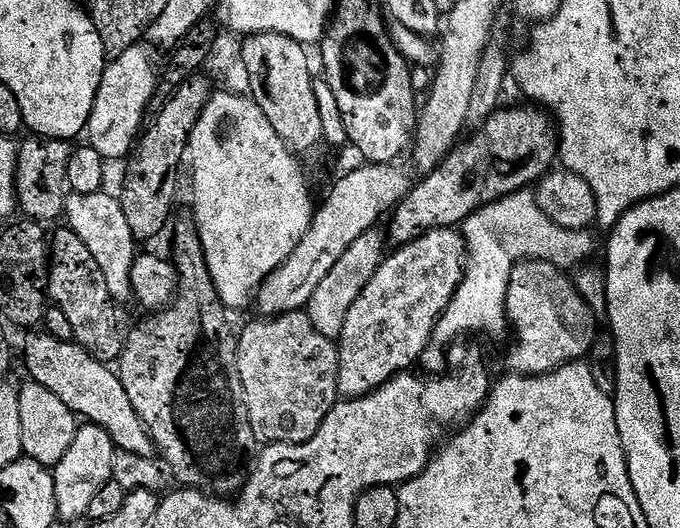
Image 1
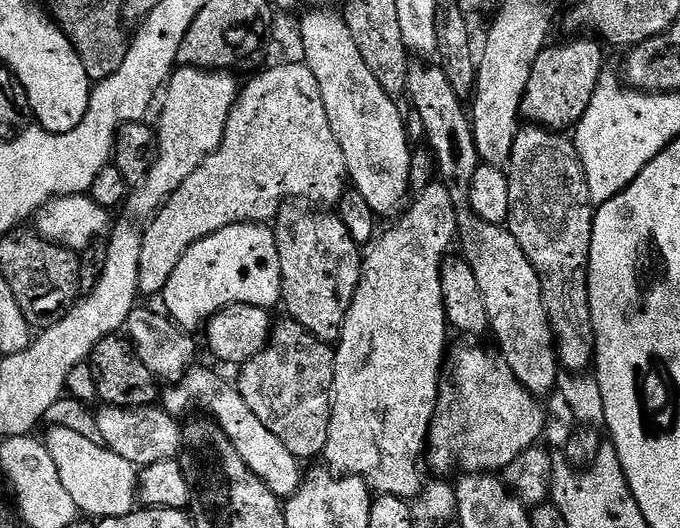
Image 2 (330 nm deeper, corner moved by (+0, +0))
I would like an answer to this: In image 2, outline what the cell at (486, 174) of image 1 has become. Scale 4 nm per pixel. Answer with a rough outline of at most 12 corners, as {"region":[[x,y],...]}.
{"region":[[592,38],[545,46],[520,103],[529,125],[575,129],[606,71]]}

